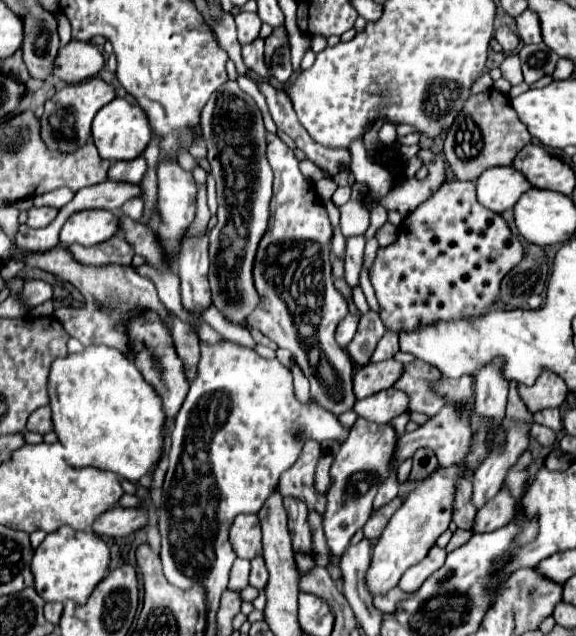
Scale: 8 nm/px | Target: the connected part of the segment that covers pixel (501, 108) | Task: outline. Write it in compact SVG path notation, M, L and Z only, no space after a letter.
M489 88L481 94L471 94L457 114L445 138L445 160L459 180L477 180L479 174L493 166L511 166L517 152L531 142L527 126L519 122L511 108L509 96Z

